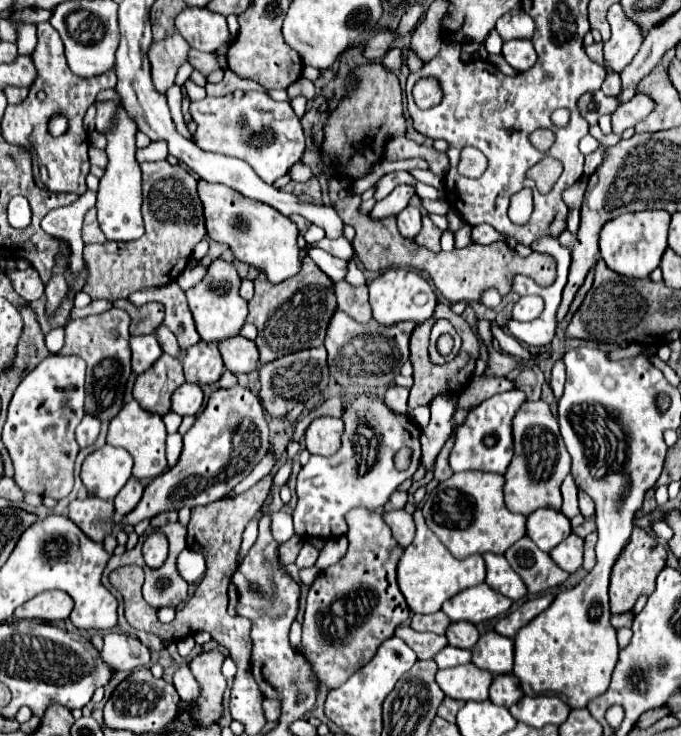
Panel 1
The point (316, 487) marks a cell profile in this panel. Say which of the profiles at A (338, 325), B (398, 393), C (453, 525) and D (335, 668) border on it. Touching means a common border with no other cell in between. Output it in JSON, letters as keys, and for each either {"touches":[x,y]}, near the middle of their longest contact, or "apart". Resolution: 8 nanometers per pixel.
{"A":{"touches":[358,390]},"B":{"touches":[392,409]},"C":"apart","D":{"touches":[353,508]}}

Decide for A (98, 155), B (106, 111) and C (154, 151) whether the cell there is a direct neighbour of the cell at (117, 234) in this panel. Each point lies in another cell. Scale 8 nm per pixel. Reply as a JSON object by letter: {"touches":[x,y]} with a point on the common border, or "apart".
{"A":{"touches":[108,158]},"B":{"touches":[114,119]},"C":{"touches":[135,157]}}

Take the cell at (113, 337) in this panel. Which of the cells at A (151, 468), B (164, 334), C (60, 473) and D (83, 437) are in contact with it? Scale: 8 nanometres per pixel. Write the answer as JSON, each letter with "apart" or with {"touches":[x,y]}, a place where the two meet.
{"A":{"touches":[116,413]},"B":"apart","C":{"touches":[85,376]},"D":{"touches":[94,416]}}

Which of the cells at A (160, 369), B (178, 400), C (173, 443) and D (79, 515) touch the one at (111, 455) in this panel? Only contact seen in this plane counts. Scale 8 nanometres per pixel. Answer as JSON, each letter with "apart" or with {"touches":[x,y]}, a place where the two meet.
{"A":"apart","B":"apart","C":"apart","D":{"touches":[106,499]}}

